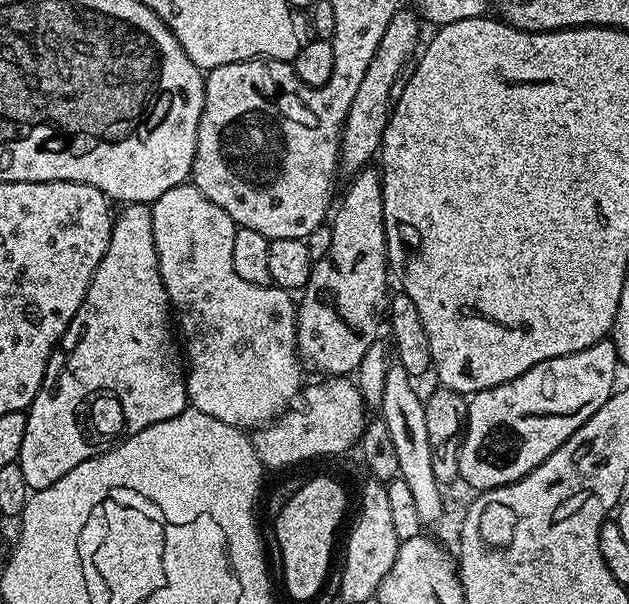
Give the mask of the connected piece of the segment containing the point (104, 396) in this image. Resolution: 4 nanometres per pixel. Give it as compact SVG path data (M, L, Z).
M126 203L121 207L123 209L119 213L117 210L116 216L112 221L108 251L104 255L104 259L100 259L100 267L94 272L92 283L84 295L84 303L80 303L80 311L76 311L72 323L66 328L64 335L59 339L56 348L54 348L54 354L48 359L48 367L46 368L40 391L34 397L34 402L30 404L30 408L26 413L24 447L20 447L20 455L17 462L20 471L24 471L24 479L28 479L28 487L31 491L52 487L52 483L56 483L56 479L66 477L68 471L79 468L85 461L95 460L100 453L111 452L115 445L125 441L126 438L132 435L136 435L140 431L144 431L144 427L152 427L152 423L164 423L164 419L172 419L176 415L180 415L188 407L186 395L187 370L184 368L184 361L178 358L180 345L176 340L175 330L172 328L170 300L166 294L166 288L162 282L160 267L158 266L156 243L152 235L150 205L146 203Z

